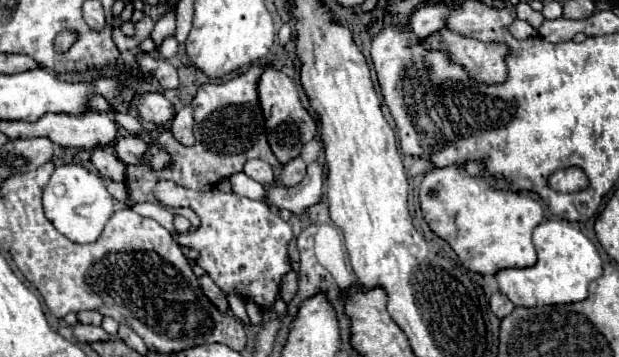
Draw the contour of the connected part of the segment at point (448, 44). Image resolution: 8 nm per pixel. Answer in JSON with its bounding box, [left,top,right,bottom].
[423,28,509,84]

